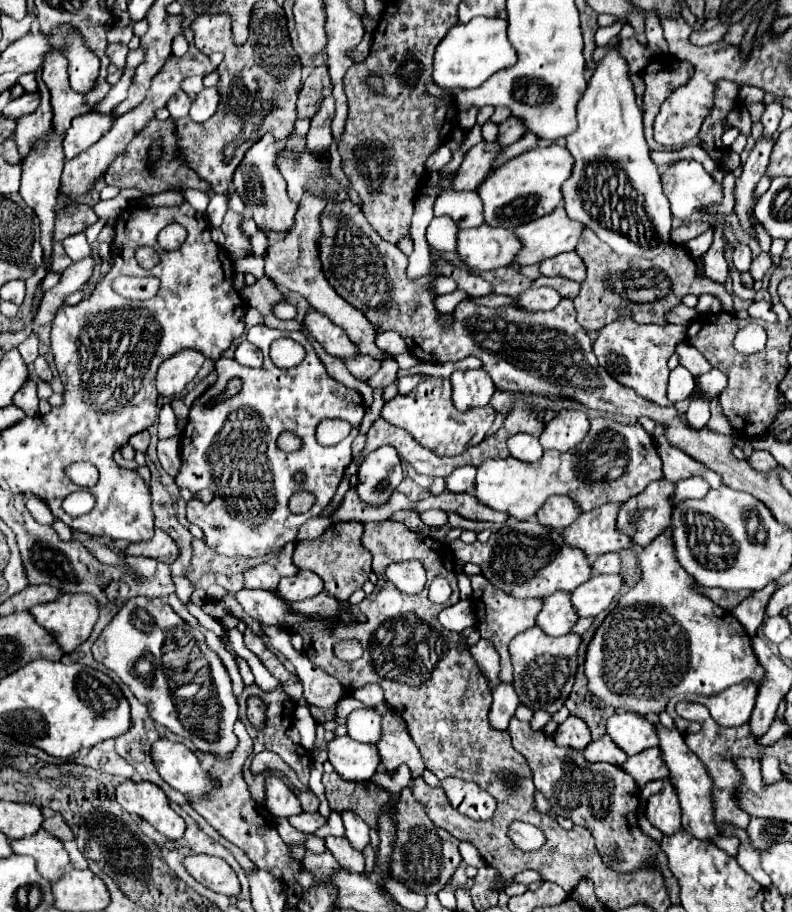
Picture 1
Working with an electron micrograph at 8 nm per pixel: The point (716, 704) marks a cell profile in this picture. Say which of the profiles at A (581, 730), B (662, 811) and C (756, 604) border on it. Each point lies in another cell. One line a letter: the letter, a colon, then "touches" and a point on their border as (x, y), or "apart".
A: apart
B: apart
C: apart

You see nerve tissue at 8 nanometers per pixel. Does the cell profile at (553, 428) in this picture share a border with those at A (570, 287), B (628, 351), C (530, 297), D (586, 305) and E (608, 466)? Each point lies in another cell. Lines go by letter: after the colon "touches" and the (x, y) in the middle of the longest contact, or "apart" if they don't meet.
A: apart
B: apart
C: apart
D: apart
E: touches (573, 446)

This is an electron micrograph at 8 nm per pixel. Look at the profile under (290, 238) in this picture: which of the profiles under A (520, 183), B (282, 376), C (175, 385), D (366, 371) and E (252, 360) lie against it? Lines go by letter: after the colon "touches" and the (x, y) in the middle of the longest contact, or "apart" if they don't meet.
A: apart
B: apart
C: apart
D: touches (372, 356)
E: apart

